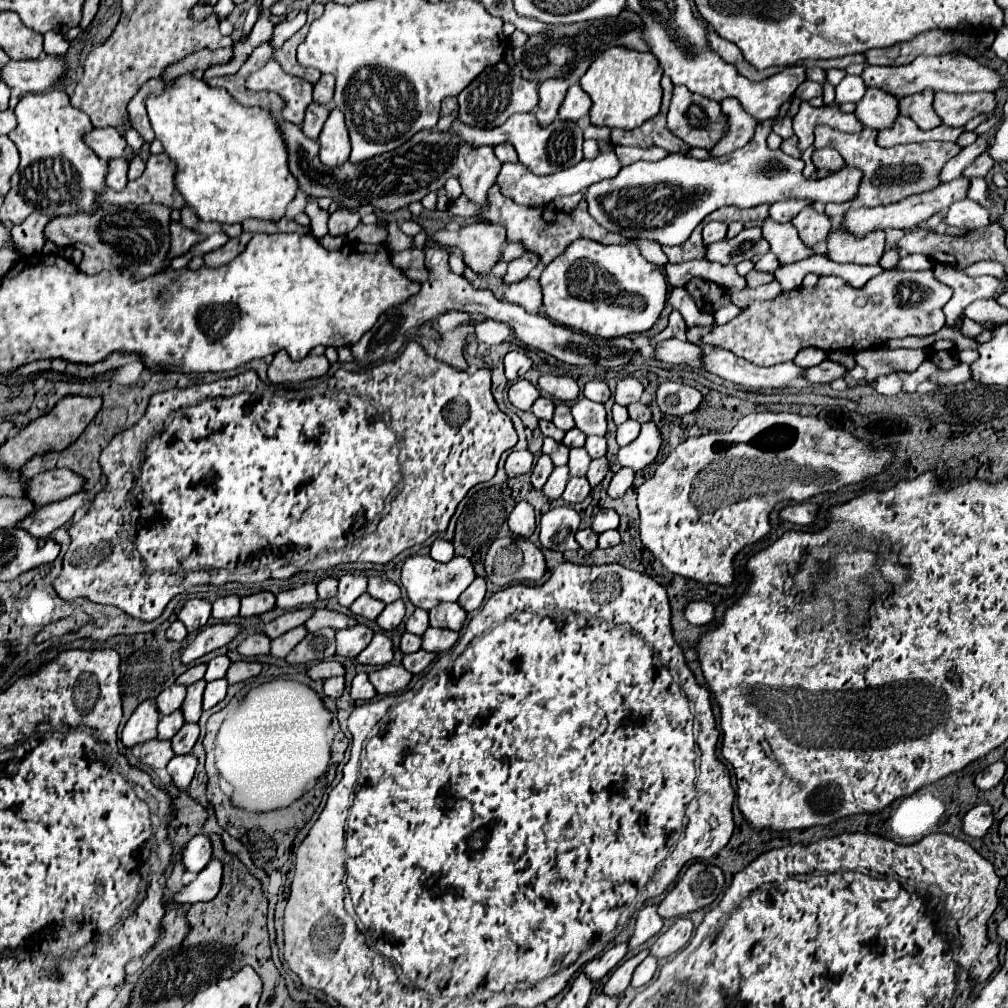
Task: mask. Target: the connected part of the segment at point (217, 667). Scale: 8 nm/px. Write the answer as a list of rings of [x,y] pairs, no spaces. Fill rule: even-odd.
[[[217,656],[213,658],[209,664],[207,664],[207,672],[205,672],[205,682],[211,682],[211,680],[219,680],[219,678],[225,678],[225,672],[229,668],[229,658],[227,656]]]

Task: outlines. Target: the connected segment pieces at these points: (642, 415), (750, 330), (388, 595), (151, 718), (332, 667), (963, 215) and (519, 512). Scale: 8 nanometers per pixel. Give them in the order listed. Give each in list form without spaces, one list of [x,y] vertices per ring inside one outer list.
[[[641,402],[629,404],[629,406],[627,406],[627,410],[629,410],[629,418],[637,420],[639,424],[643,424],[643,422],[649,422],[649,420],[651,420],[651,410],[649,410],[649,406],[645,406],[645,404],[641,404]]]
[[[891,268],[873,276],[863,288],[853,288],[839,276],[819,276],[819,282],[813,288],[799,286],[781,292],[777,300],[745,306],[739,316],[723,326],[715,326],[707,336],[703,336],[701,344],[721,346],[759,366],[793,360],[803,348],[859,352],[883,346],[891,338],[923,338],[939,332],[945,326],[943,304],[947,304],[949,298],[951,290],[933,276],[933,270],[905,272]]]
[[[371,576],[367,582],[367,594],[371,594],[375,600],[391,604],[401,598],[401,588],[391,580],[383,580],[381,576]]]
[[[145,700],[139,704],[139,708],[133,712],[129,722],[123,728],[121,742],[125,748],[133,748],[137,744],[149,742],[157,738],[157,722],[159,722],[159,712],[151,700]]]
[[[325,660],[325,662],[319,662],[319,664],[313,664],[309,670],[307,670],[307,676],[311,680],[327,680],[331,676],[343,676],[345,674],[345,668],[337,662],[337,660]]]
[[[963,198],[955,204],[951,204],[943,216],[943,226],[975,230],[975,228],[987,226],[987,224],[989,224],[989,210],[969,198]]]
[[[519,502],[507,518],[509,530],[519,538],[529,538],[535,532],[535,512],[527,502]]]

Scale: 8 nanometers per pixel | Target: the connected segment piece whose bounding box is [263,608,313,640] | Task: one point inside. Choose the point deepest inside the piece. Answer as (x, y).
(289, 620)

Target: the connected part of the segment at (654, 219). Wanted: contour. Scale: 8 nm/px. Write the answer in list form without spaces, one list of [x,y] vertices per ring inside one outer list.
[[[775,120],[757,124],[755,136],[739,150],[721,156],[695,160],[687,154],[669,154],[657,162],[637,162],[621,168],[611,180],[591,184],[585,192],[589,214],[609,232],[621,234],[629,240],[653,240],[661,246],[675,246],[689,238],[693,228],[713,210],[723,206],[753,208],[759,204],[773,204],[791,196],[809,198],[819,204],[849,202],[857,196],[861,172],[843,168],[823,180],[809,180],[803,176],[803,160],[791,158],[781,150],[769,150],[765,140]]]

